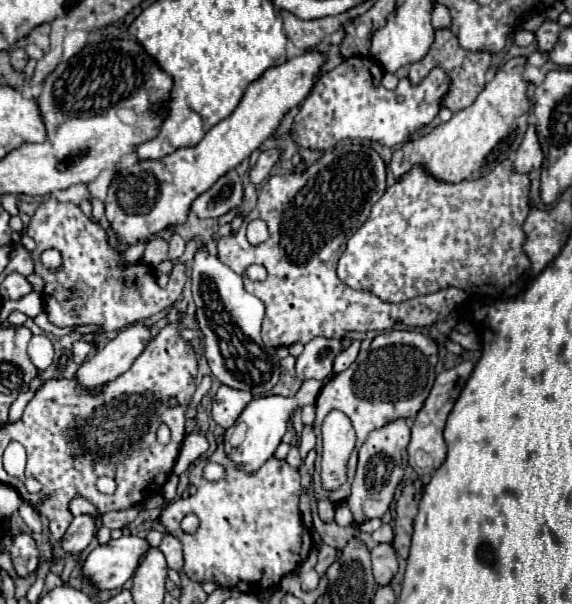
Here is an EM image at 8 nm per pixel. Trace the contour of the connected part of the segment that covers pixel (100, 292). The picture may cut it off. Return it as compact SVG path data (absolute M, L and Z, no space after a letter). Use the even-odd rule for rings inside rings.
M54 198L42 202L36 208L26 232L36 240L36 248L30 256L34 262L34 272L44 280L42 300L48 320L54 326L98 326L98 332L82 336L84 342L92 342L96 334L114 332L136 322L144 322L146 318L170 308L184 288L186 266L182 262L174 264L164 288L158 286L156 274L148 264L136 262L122 266L120 252L108 244L106 230L84 216L80 206L74 202L58 202ZM46 248L56 248L62 252L64 266L56 274L50 274L40 262L40 254Z

